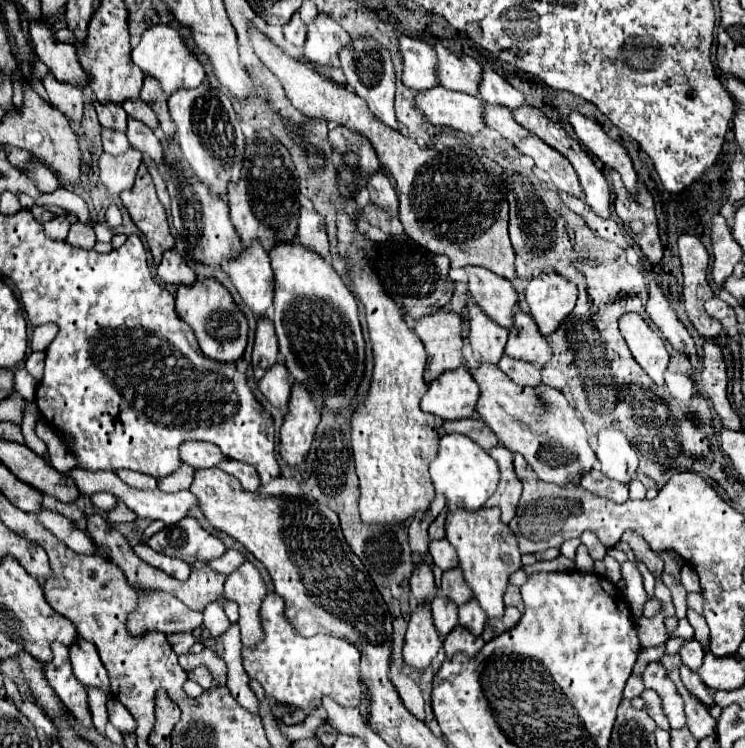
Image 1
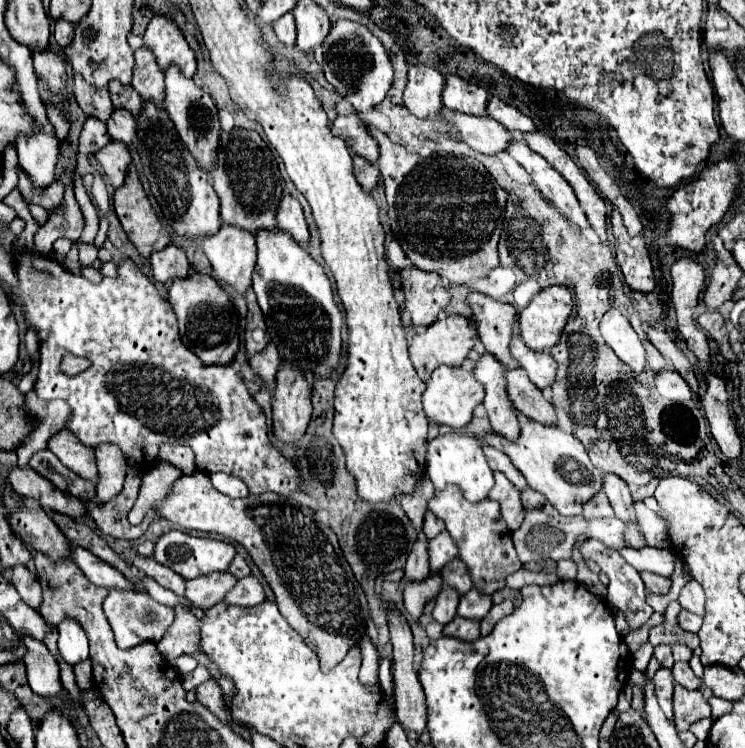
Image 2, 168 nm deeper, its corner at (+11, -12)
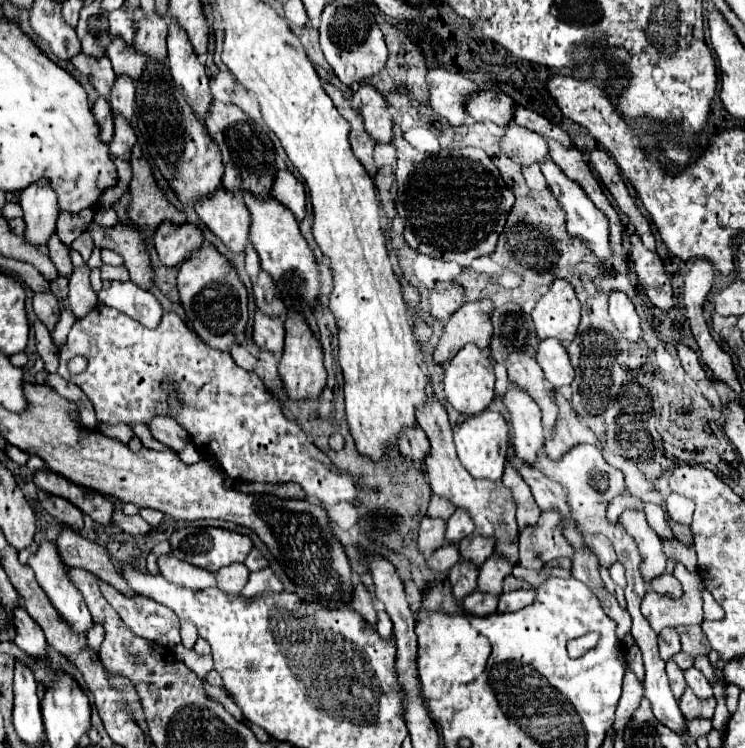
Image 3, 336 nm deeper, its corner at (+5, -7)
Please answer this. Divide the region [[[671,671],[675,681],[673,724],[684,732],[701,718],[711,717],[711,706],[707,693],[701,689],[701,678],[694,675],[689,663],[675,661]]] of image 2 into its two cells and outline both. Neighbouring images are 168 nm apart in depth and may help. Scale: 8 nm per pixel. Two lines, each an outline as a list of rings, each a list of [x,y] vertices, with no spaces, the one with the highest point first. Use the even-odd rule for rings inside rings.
[[[675,661],[674,667],[671,668],[671,671],[675,683],[681,684],[683,688],[690,691],[701,689],[701,678],[694,675],[689,663]]]
[[[675,683],[673,692],[673,724],[679,732],[688,731],[691,724],[711,717],[711,706],[703,689],[688,690]]]

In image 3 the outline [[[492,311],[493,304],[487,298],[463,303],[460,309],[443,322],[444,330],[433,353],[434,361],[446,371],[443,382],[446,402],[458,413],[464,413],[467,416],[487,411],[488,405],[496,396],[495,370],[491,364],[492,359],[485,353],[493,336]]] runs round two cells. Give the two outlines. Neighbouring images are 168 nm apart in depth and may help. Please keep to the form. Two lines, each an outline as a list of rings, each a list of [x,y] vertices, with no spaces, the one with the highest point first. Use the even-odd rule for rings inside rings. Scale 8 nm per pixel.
[[[487,298],[463,303],[443,322],[444,330],[433,353],[434,361],[446,368],[452,357],[468,344],[486,351],[493,336],[492,311],[493,304]]]
[[[468,344],[462,347],[456,356],[446,364],[443,392],[446,402],[454,407],[458,413],[464,413],[467,416],[478,415],[478,413],[487,411],[488,405],[494,400],[496,396],[494,389],[495,370],[491,360],[485,351],[473,344]]]

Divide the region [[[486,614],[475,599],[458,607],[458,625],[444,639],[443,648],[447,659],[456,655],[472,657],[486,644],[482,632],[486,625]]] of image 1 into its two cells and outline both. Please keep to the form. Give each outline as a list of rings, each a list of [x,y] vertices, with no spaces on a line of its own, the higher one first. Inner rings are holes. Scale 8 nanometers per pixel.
[[[475,599],[458,607],[458,626],[472,632],[473,636],[482,636],[486,623],[486,614]]]
[[[455,626],[450,635],[444,639],[443,648],[447,659],[452,659],[456,655],[467,655],[472,657],[478,655],[479,650],[486,644],[482,636],[473,636],[466,628]]]

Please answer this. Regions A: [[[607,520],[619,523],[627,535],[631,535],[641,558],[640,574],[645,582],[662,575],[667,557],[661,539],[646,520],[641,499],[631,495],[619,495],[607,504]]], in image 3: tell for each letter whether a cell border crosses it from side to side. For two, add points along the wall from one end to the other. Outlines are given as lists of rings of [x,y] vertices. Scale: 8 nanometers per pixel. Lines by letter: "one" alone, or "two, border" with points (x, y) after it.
A: two, border (642, 508), (627, 507), (617, 517), (617, 522)

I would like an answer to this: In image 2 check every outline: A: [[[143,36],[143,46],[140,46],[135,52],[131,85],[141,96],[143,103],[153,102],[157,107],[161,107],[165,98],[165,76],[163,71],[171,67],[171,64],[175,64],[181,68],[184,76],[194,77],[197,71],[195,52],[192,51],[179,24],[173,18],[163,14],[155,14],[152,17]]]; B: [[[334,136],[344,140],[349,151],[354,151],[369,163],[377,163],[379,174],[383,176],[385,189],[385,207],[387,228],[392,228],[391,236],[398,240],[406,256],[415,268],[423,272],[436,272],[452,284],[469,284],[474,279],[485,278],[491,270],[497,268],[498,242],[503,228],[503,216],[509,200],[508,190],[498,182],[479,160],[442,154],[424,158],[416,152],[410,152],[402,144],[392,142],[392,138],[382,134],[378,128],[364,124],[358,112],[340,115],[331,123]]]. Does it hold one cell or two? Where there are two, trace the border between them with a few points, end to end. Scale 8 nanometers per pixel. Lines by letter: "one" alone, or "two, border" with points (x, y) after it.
A: two, border (143, 46), (146, 46), (152, 52), (157, 65), (162, 71)
B: two, border (367, 124), (367, 130), (378, 146), (377, 162)

